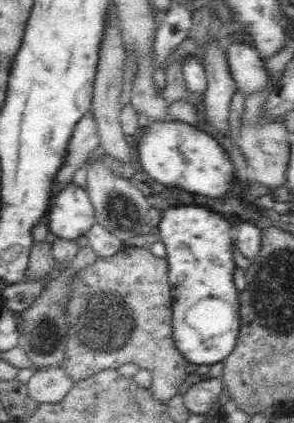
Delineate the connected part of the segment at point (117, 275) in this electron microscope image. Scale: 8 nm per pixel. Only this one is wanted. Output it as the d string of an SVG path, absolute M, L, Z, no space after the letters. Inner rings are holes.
M123 248L109 258L98 257L93 265L73 276L68 309L67 333L71 336L87 336L75 339L77 344L67 345L67 373L74 381L92 377L109 368L118 368L124 363L135 363L137 367L151 372L150 390L156 400L165 403L178 393L179 386L187 379L187 358L177 349L172 337L172 287L168 280L168 260L153 255L149 249ZM69 361L77 361L79 367L69 369Z

